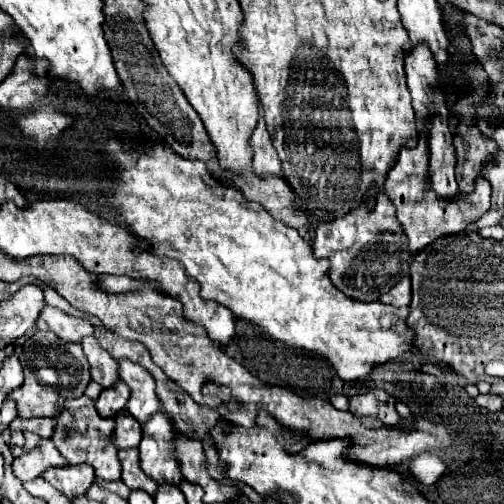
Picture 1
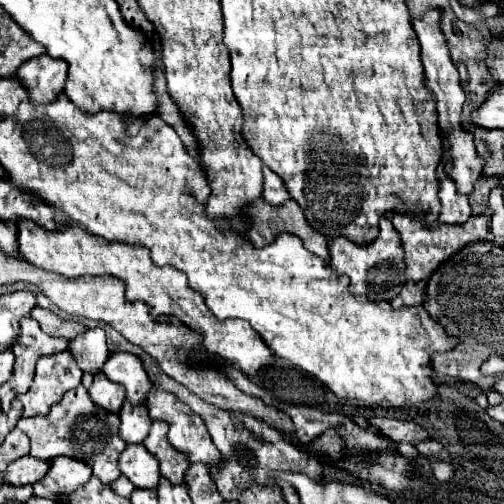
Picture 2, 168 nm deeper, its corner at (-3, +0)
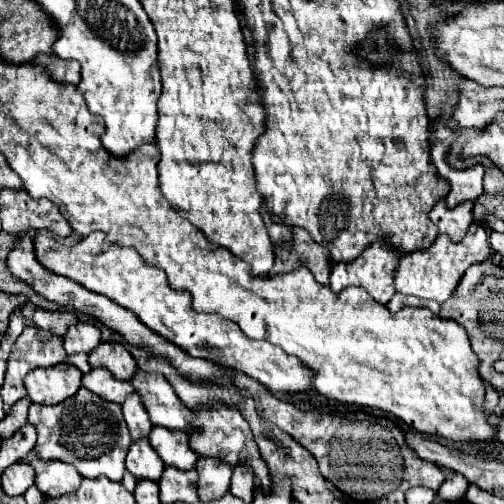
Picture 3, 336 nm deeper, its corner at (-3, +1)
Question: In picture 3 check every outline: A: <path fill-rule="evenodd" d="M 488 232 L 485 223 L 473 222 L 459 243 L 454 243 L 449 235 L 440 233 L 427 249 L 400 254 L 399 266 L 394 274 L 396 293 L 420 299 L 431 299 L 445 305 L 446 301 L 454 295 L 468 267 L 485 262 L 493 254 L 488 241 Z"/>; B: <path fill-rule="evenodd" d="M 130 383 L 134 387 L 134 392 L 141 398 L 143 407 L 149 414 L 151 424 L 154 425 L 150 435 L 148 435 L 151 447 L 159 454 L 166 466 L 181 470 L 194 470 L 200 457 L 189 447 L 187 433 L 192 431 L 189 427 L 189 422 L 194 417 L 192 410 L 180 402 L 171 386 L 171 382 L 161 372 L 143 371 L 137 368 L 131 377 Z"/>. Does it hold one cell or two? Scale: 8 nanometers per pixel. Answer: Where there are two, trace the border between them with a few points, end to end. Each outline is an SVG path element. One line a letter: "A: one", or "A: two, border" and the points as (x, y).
A: one
B: two, border (154, 426), (164, 425), (186, 433)

